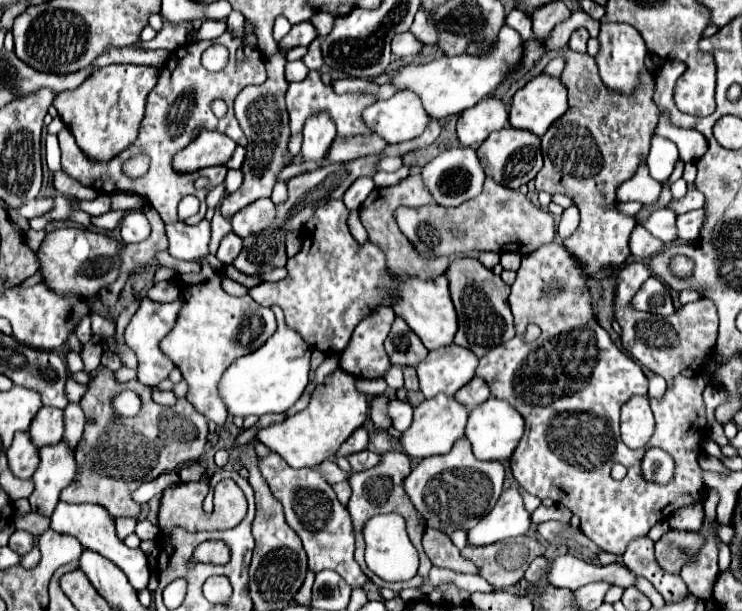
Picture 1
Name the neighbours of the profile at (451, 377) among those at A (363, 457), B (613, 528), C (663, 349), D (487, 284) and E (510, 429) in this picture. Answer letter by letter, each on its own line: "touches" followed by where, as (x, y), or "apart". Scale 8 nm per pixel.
A: apart
B: touches (477, 366)
C: apart
D: touches (467, 348)
E: apart

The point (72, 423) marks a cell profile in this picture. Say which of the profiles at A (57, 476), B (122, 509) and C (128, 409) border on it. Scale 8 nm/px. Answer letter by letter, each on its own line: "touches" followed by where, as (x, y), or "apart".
A: touches (67, 445)
B: touches (84, 424)
C: apart

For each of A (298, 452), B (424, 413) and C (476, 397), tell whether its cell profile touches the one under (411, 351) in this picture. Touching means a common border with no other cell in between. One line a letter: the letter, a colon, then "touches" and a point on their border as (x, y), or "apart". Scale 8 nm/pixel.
A: apart
B: apart
C: apart

